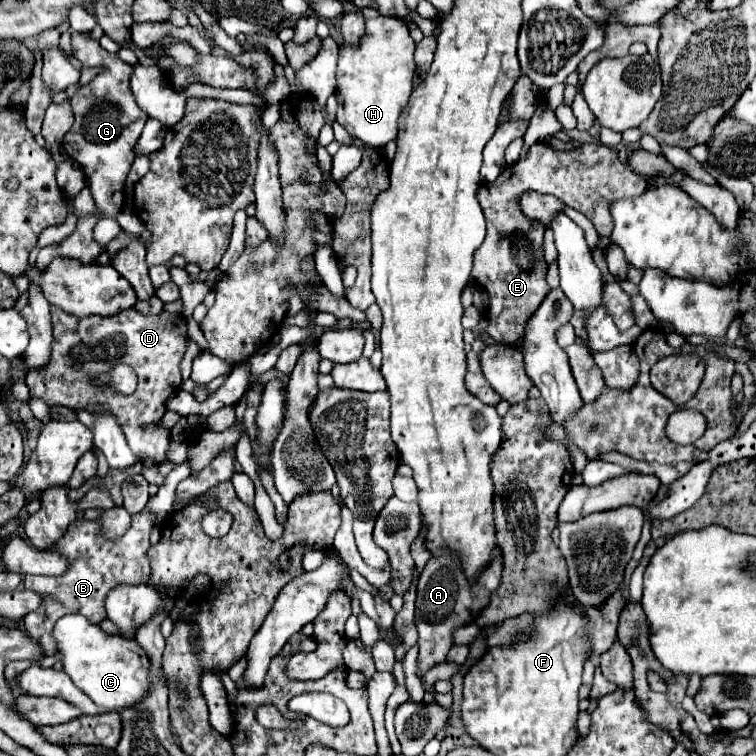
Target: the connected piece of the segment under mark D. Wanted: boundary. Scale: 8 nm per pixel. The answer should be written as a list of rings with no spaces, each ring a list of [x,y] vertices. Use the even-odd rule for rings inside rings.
[[[50,307],[52,326],[54,326],[54,342],[50,360],[36,370],[30,370],[26,376],[26,384],[32,396],[40,396],[48,406],[68,406],[68,408],[92,408],[102,404],[106,410],[114,412],[118,424],[124,430],[130,450],[142,460],[150,458],[156,464],[166,460],[170,430],[162,426],[162,416],[166,412],[166,400],[180,388],[180,360],[186,352],[188,332],[186,320],[180,314],[170,314],[162,310],[160,314],[142,314],[136,308],[122,310],[110,318],[104,316],[70,316],[60,308]],[[104,342],[114,342],[124,346],[126,352],[116,362],[128,364],[134,368],[138,376],[138,388],[132,394],[116,392],[114,388],[104,388],[100,384],[100,376],[108,374],[114,364],[100,362],[94,358],[94,348]]]

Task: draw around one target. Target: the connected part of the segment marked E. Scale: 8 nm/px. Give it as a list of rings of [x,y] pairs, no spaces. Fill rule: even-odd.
[[[544,142],[534,144],[528,150],[526,160],[518,162],[512,166],[512,172],[502,172],[494,180],[494,182],[484,182],[478,188],[478,202],[484,210],[486,222],[488,222],[488,232],[486,232],[486,240],[482,242],[482,246],[476,250],[474,254],[474,268],[472,268],[472,280],[486,288],[490,294],[490,306],[486,310],[488,314],[488,334],[494,342],[498,344],[516,344],[522,338],[524,332],[524,324],[530,318],[530,312],[534,312],[534,308],[538,308],[538,304],[544,300],[546,292],[550,292],[550,288],[546,286],[546,262],[544,262],[544,252],[542,252],[542,238],[544,238],[544,230],[546,226],[542,222],[534,222],[528,220],[522,210],[518,208],[516,200],[522,192],[526,190],[536,190],[540,194],[550,194],[559,198],[564,204],[572,206],[574,210],[582,210],[582,214],[594,224],[594,228],[598,230],[600,236],[610,236],[612,232],[612,212],[610,206],[616,200],[622,198],[634,198],[644,194],[648,188],[648,180],[642,178],[640,174],[632,172],[626,164],[622,164],[616,156],[616,152],[604,144],[582,144],[576,152],[556,152],[550,146],[546,146]]]

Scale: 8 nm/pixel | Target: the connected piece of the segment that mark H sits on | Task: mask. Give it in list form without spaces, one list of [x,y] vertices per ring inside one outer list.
[[[396,16],[366,20],[366,36],[362,38],[360,48],[352,50],[352,54],[348,48],[340,48],[336,70],[336,120],[348,134],[366,140],[366,144],[374,144],[376,148],[382,148],[396,138],[398,118],[412,94],[412,80],[416,74],[414,48],[416,44],[408,24]]]

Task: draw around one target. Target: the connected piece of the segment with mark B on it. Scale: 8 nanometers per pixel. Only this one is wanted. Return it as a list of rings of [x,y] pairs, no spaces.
[[[190,462],[178,464],[168,476],[166,482],[160,486],[158,494],[150,498],[148,506],[144,512],[134,514],[132,526],[122,536],[122,540],[114,540],[114,544],[106,544],[102,536],[98,536],[98,524],[94,520],[76,520],[68,532],[48,548],[48,552],[58,552],[64,558],[70,558],[70,566],[62,576],[36,576],[36,574],[26,574],[24,576],[24,588],[38,592],[42,602],[34,612],[28,612],[24,616],[24,630],[26,634],[38,642],[42,648],[44,656],[54,656],[54,640],[50,640],[50,628],[52,624],[62,618],[64,614],[82,614],[86,616],[92,624],[100,624],[106,618],[106,596],[110,590],[122,586],[122,584],[144,584],[148,576],[148,560],[146,560],[146,548],[150,548],[150,530],[162,522],[172,512],[172,502],[174,502],[174,492],[180,480],[190,476]]]

